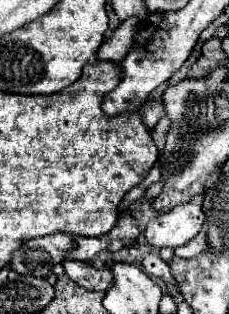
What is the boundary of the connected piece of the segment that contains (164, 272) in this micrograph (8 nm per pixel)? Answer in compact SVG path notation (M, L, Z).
M149 253L149 255L145 255L145 259L141 261L141 265L143 265L143 269L145 269L147 273L157 275L157 277L163 279L163 281L171 281L171 283L175 283L175 279L171 279L169 265L167 265L157 253Z

